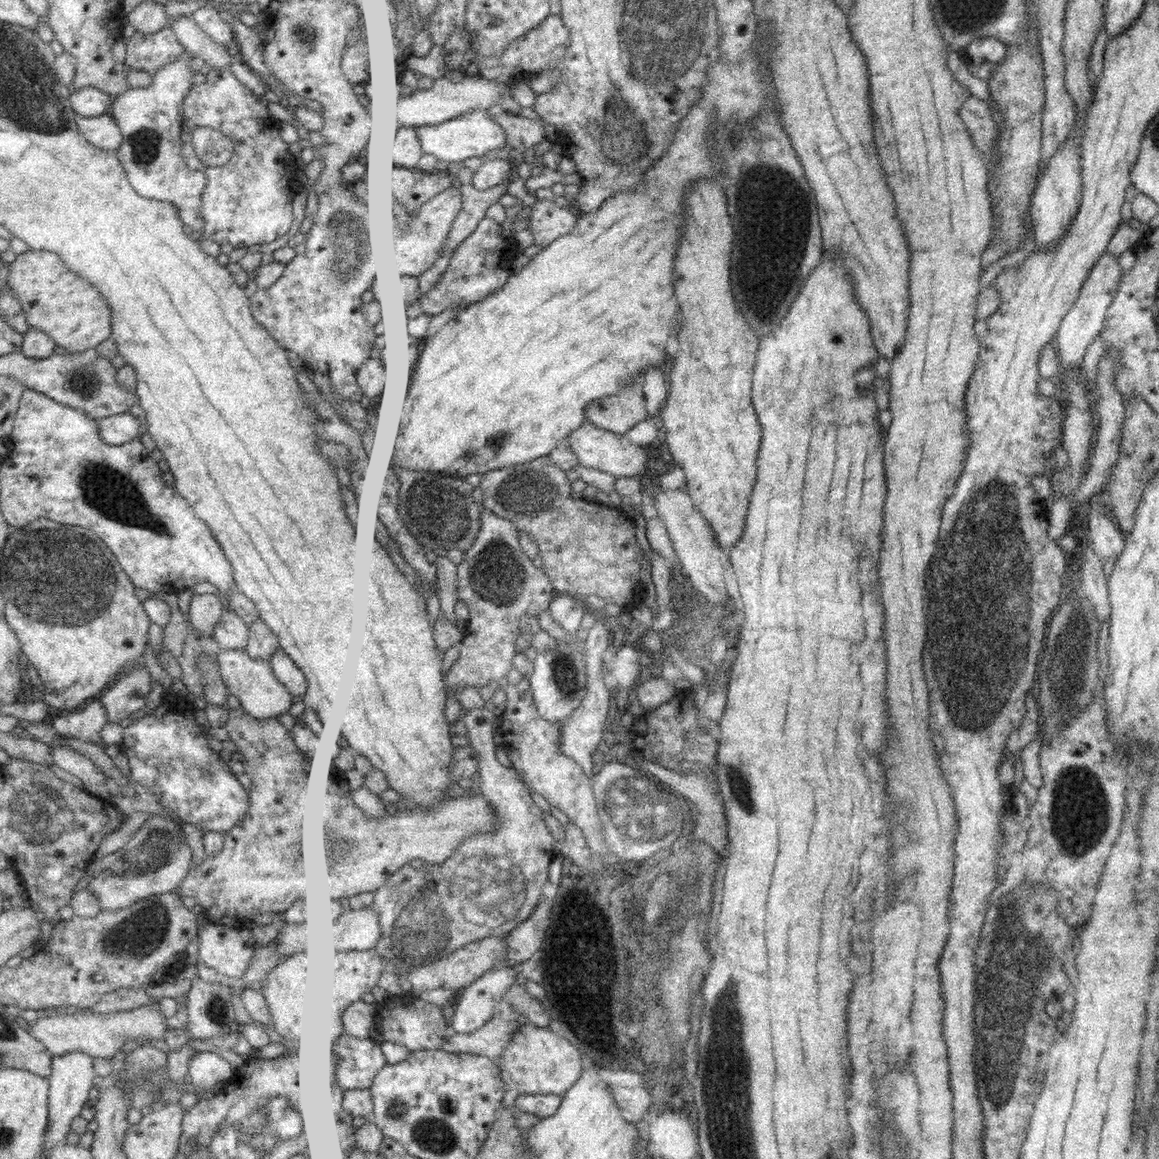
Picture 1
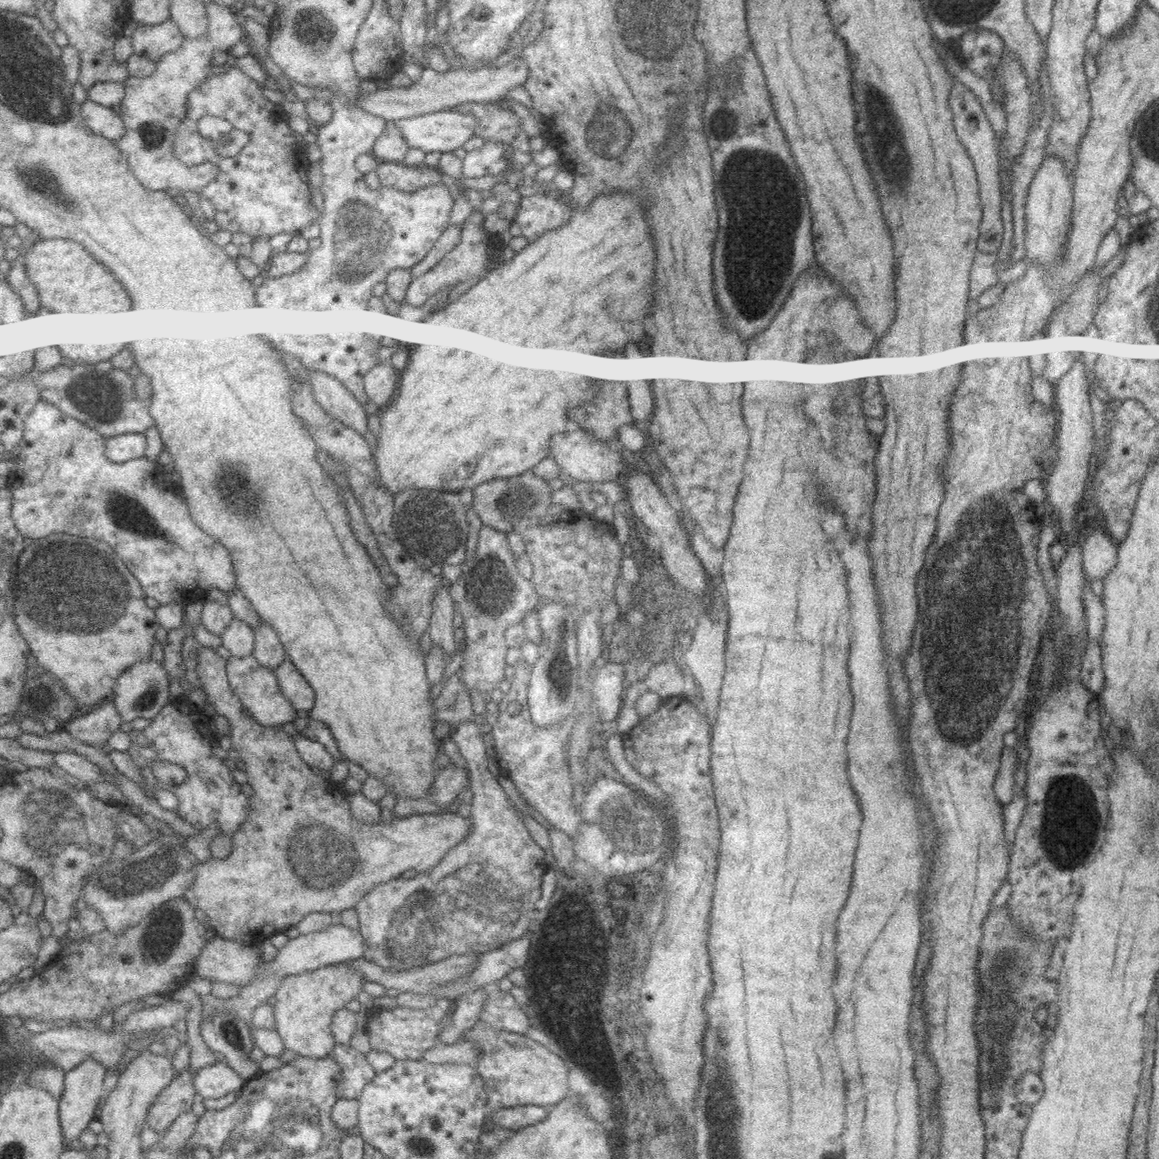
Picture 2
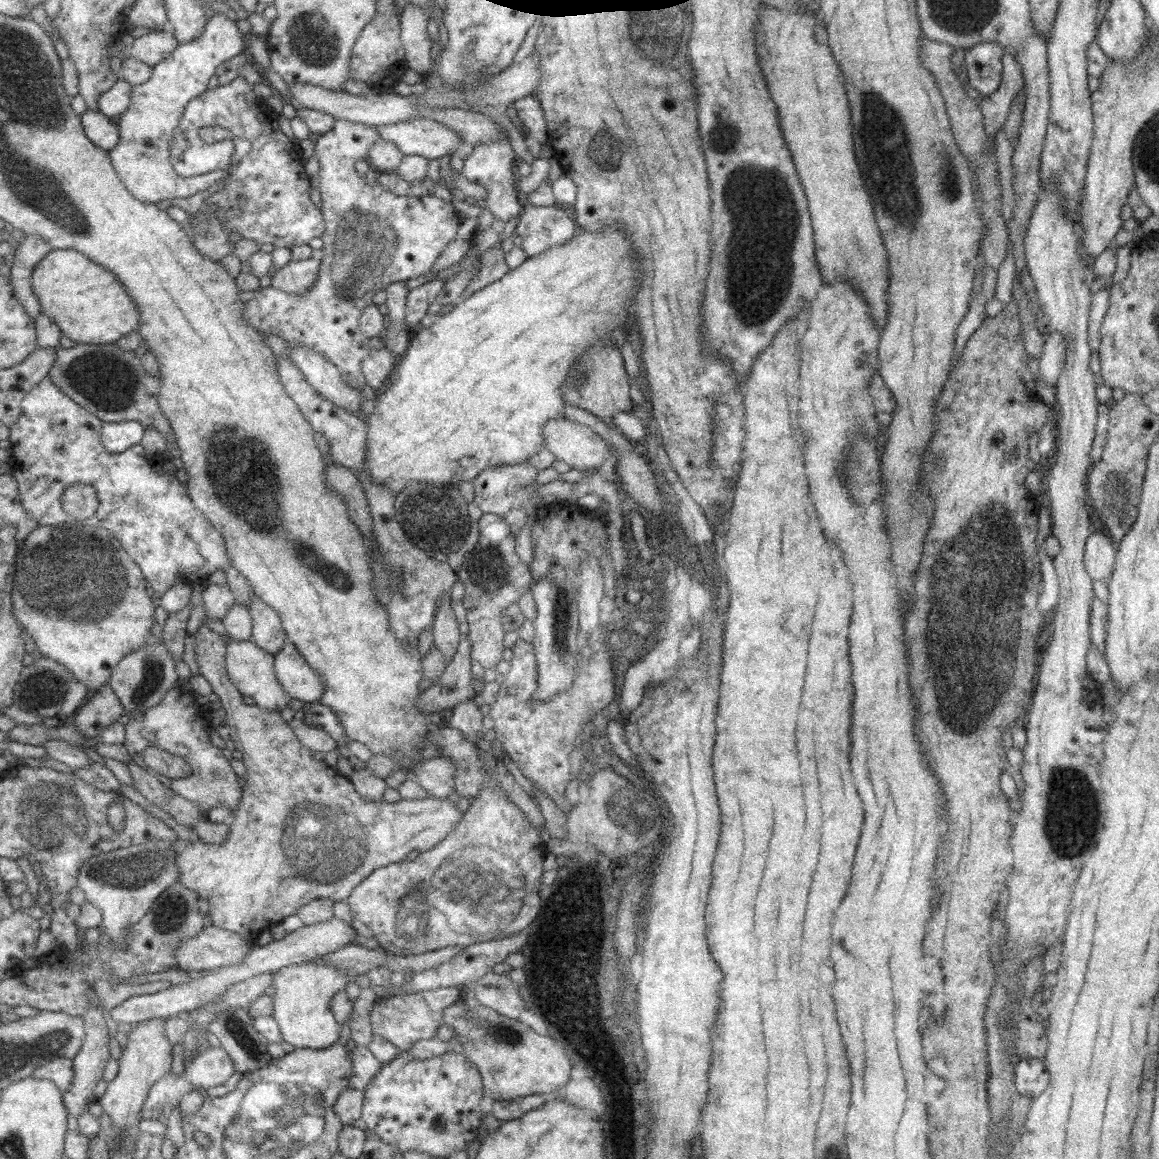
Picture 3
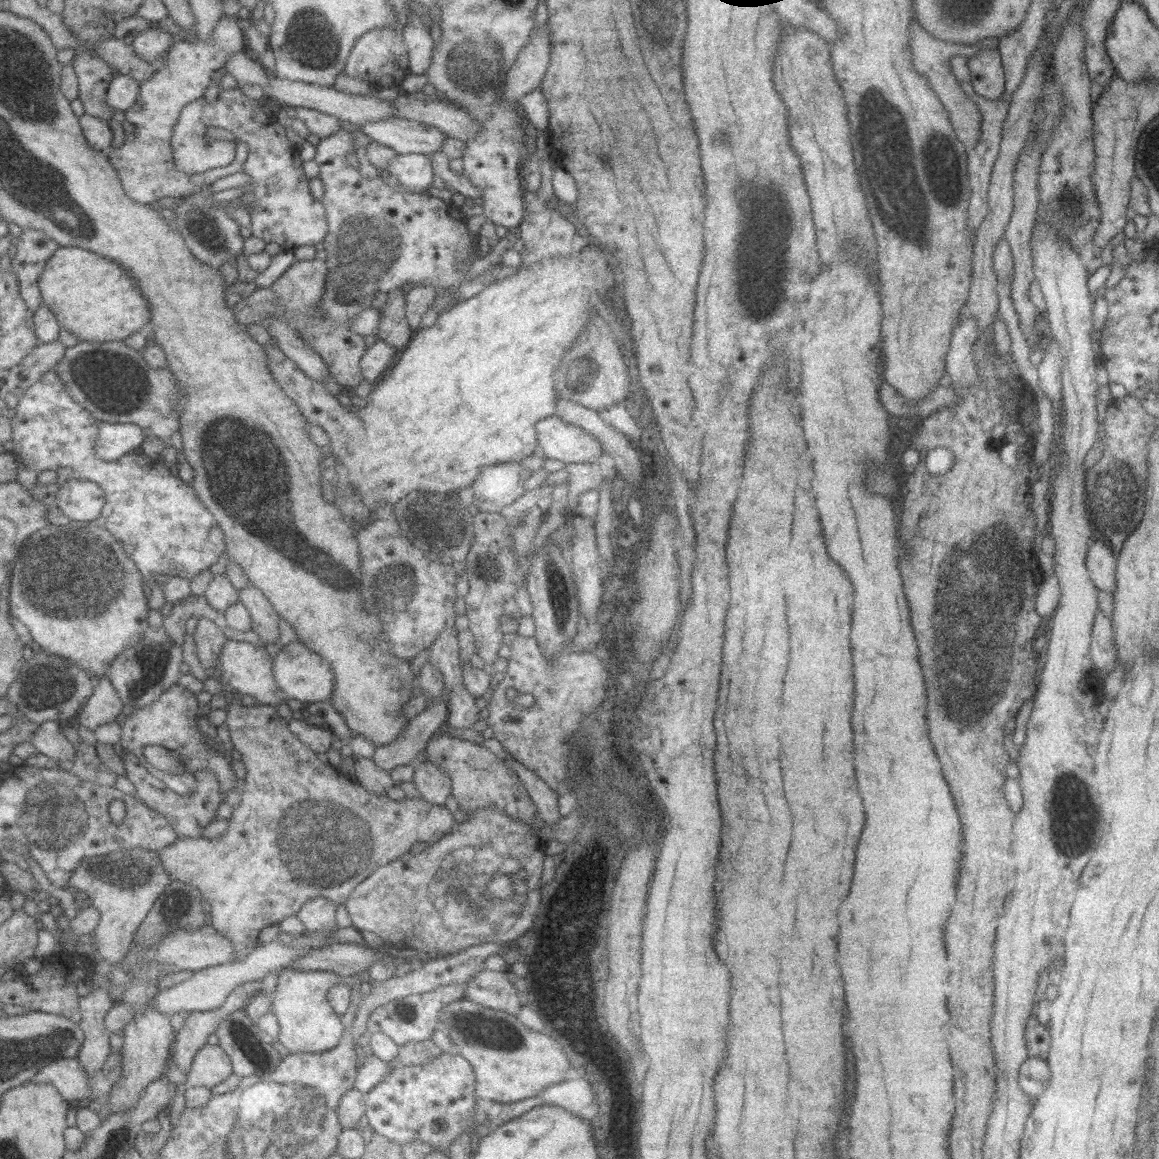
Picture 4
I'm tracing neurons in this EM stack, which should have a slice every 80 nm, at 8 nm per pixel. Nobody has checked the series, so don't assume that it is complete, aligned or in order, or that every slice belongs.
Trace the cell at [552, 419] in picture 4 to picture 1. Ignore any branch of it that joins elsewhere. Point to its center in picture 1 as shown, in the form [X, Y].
[598, 450]

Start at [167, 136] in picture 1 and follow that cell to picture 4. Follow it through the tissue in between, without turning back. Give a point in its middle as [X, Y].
[147, 170]

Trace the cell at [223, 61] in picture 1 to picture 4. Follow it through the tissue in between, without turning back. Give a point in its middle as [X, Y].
[178, 9]

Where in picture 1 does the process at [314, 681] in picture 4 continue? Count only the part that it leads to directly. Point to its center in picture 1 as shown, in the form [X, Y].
[286, 673]

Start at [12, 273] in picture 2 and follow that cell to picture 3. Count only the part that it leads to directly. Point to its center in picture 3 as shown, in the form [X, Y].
[34, 249]

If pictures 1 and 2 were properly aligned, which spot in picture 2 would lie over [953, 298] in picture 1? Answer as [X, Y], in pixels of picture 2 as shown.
[945, 289]

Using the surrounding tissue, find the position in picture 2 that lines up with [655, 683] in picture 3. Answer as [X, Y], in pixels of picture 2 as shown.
[655, 697]

